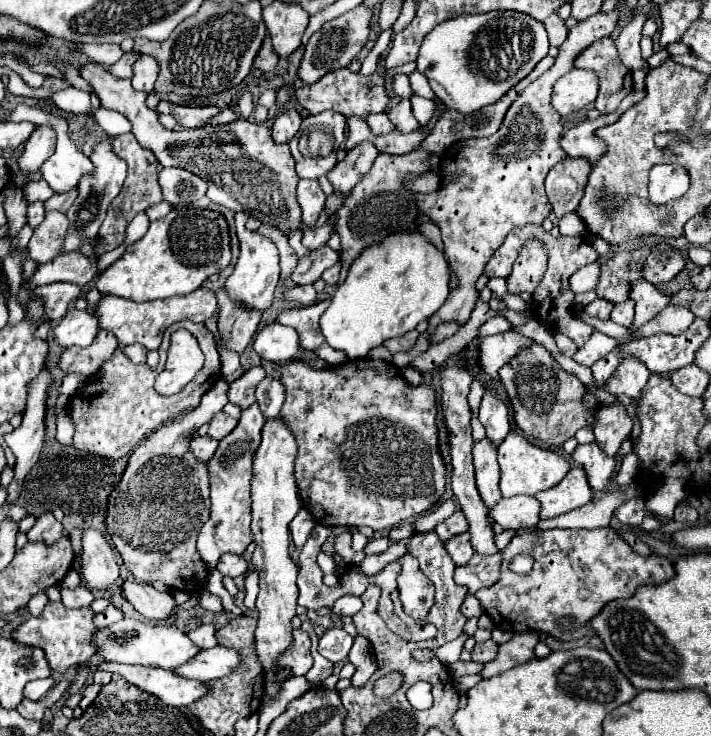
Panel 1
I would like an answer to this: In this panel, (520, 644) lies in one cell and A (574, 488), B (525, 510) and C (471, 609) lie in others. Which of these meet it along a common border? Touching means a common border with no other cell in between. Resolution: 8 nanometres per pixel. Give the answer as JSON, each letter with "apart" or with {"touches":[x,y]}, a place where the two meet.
{"A":"apart","B":"apart","C":"apart"}

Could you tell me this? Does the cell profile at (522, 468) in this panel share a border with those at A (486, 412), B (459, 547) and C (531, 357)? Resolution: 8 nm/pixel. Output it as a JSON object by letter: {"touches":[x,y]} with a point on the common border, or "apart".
{"A":{"touches":[505,437]},"B":"apart","C":{"touches":[527,437]}}

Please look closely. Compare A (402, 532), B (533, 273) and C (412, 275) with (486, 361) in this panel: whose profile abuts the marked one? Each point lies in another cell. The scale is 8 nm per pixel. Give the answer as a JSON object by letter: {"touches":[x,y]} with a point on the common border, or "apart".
{"A":"apart","B":"apart","C":"apart"}

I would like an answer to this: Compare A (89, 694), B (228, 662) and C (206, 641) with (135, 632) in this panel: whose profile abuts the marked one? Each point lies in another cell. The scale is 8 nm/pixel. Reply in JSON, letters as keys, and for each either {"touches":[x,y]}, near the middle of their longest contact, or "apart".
{"A":"apart","B":{"touches":[186,661]},"C":{"touches":[192,641]}}

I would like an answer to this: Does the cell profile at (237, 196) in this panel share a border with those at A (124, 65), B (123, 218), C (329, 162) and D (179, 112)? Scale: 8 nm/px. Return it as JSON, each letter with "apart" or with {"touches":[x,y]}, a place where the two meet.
{"A":{"touches":[117,76]},"B":{"touches":[146,148]},"C":{"touches":[294,161]},"D":{"touches":[192,128]}}

